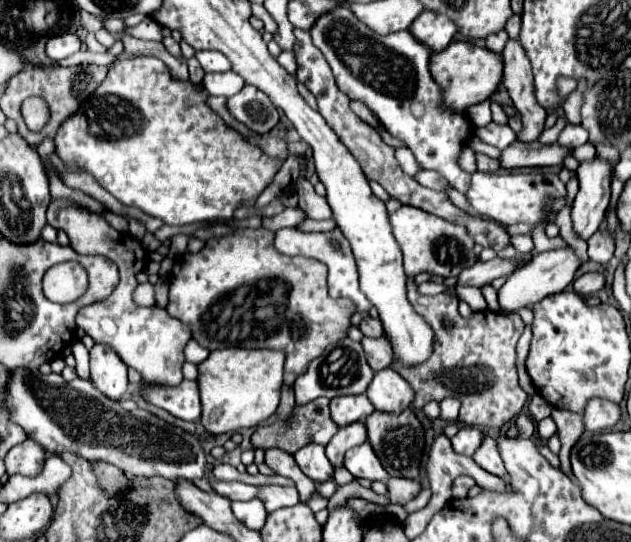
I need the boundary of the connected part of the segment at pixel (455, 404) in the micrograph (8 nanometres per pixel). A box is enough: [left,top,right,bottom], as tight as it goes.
[440,397,460,423]

